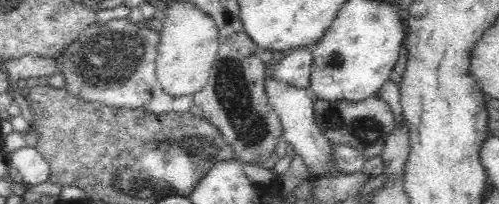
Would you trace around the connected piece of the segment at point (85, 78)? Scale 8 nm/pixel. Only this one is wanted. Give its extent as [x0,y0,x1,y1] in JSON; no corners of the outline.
[57,17,194,116]

